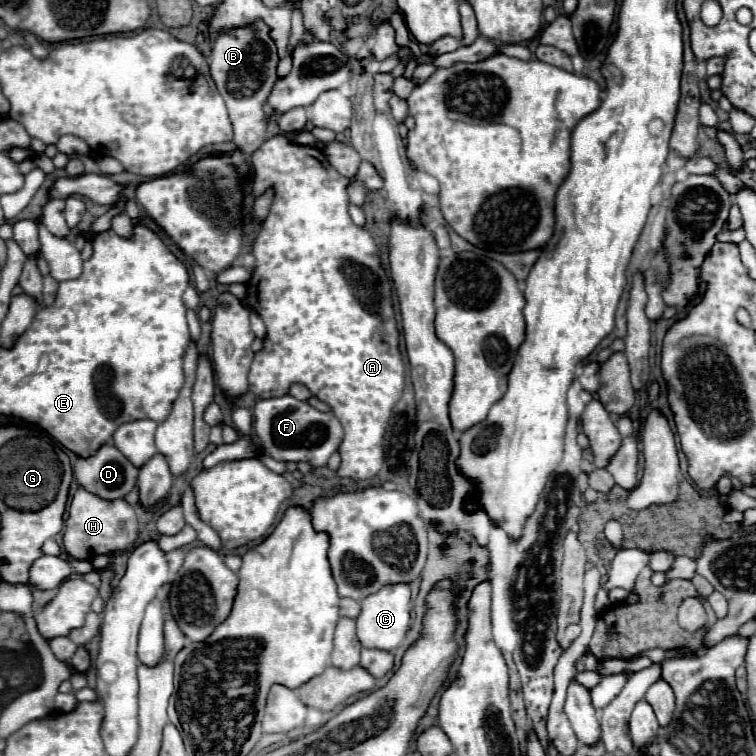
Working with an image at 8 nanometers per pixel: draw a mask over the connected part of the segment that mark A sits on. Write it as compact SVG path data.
M277 134L273 138L265 140L265 144L251 156L251 168L253 168L253 194L261 196L261 192L265 192L265 188L275 188L275 198L273 198L269 216L263 222L259 236L255 238L253 254L257 258L257 266L255 266L253 276L247 282L247 302L261 316L261 320L267 326L267 336L265 336L263 348L259 352L255 352L255 360L253 360L253 366L251 366L251 372L249 372L249 390L257 398L279 398L279 396L289 394L291 384L305 384L311 390L313 396L317 396L319 400L327 402L333 408L333 414L337 416L337 420L341 422L341 426L345 430L345 438L343 438L343 444L339 448L341 466L337 470L337 476L353 478L353 480L369 480L383 466L385 428L389 424L391 410L397 404L397 400L401 398L401 392L403 392L403 386L405 386L405 366L403 366L403 358L401 358L401 352L399 352L399 330L397 330L393 302L391 302L391 284L389 284L389 278L387 278L385 270L381 268L377 244L375 244L371 232L357 226L347 212L347 204L349 204L347 184L351 180L341 176L329 164L329 160L325 158L325 154L321 150L311 148L311 146L291 144L283 134Z

